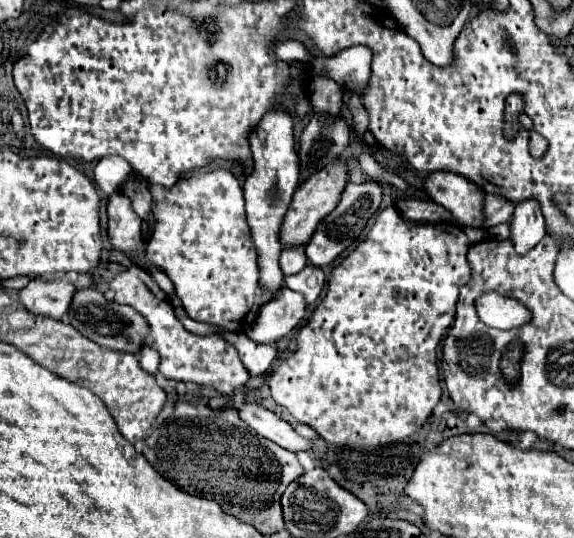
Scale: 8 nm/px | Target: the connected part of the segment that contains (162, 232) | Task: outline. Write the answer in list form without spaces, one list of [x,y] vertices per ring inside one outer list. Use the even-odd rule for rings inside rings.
[[[213,170],[213,172],[189,172],[185,174],[173,188],[163,188],[153,184],[153,214],[157,218],[155,230],[147,240],[147,256],[149,260],[167,272],[167,276],[175,284],[175,292],[185,306],[189,318],[199,322],[209,322],[215,326],[223,326],[227,330],[241,330],[239,320],[247,316],[247,312],[255,306],[255,314],[259,306],[263,306],[271,294],[265,294],[259,288],[259,270],[257,270],[257,250],[253,246],[249,226],[245,222],[245,198],[239,180],[229,170]]]

